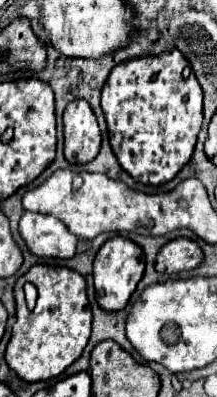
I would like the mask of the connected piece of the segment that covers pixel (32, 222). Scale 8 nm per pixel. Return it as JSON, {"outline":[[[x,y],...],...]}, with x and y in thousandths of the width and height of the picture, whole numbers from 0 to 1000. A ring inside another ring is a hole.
{"outline":[[[115,531],[88,557],[88,592],[171,647],[327,652],[346,642],[346,592],[253,547]]]}

